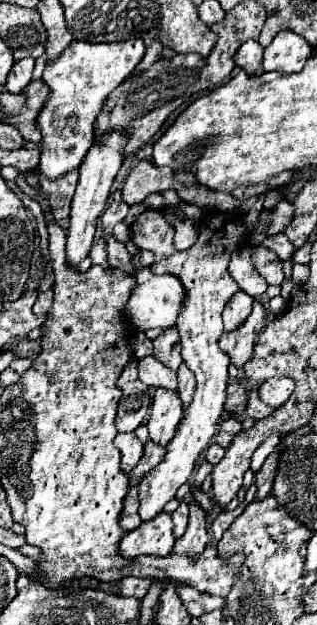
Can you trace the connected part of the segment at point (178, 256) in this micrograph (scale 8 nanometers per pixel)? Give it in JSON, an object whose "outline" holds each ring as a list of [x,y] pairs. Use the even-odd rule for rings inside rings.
{"outline":[[[144,210],[136,222],[130,226],[132,242],[138,248],[150,250],[156,254],[156,264],[152,266],[156,274],[174,274],[186,286],[186,306],[176,322],[182,344],[182,358],[188,368],[196,374],[196,390],[192,402],[184,408],[184,416],[178,424],[174,440],[166,446],[166,454],[158,466],[144,474],[138,484],[138,500],[140,500],[140,518],[152,520],[162,512],[164,504],[176,496],[176,490],[188,482],[196,458],[208,448],[210,440],[218,430],[218,420],[226,402],[226,386],[228,386],[228,364],[230,358],[218,350],[218,338],[222,336],[222,310],[226,302],[240,290],[238,282],[228,272],[228,262],[232,254],[244,248],[244,242],[254,234],[266,232],[270,226],[272,210],[262,210],[258,216],[258,224],[250,226],[244,222],[244,214],[238,210],[228,212],[208,212],[206,218],[200,220],[200,234],[196,242],[188,250],[176,250],[172,244],[174,226],[166,220],[160,210]]]}

